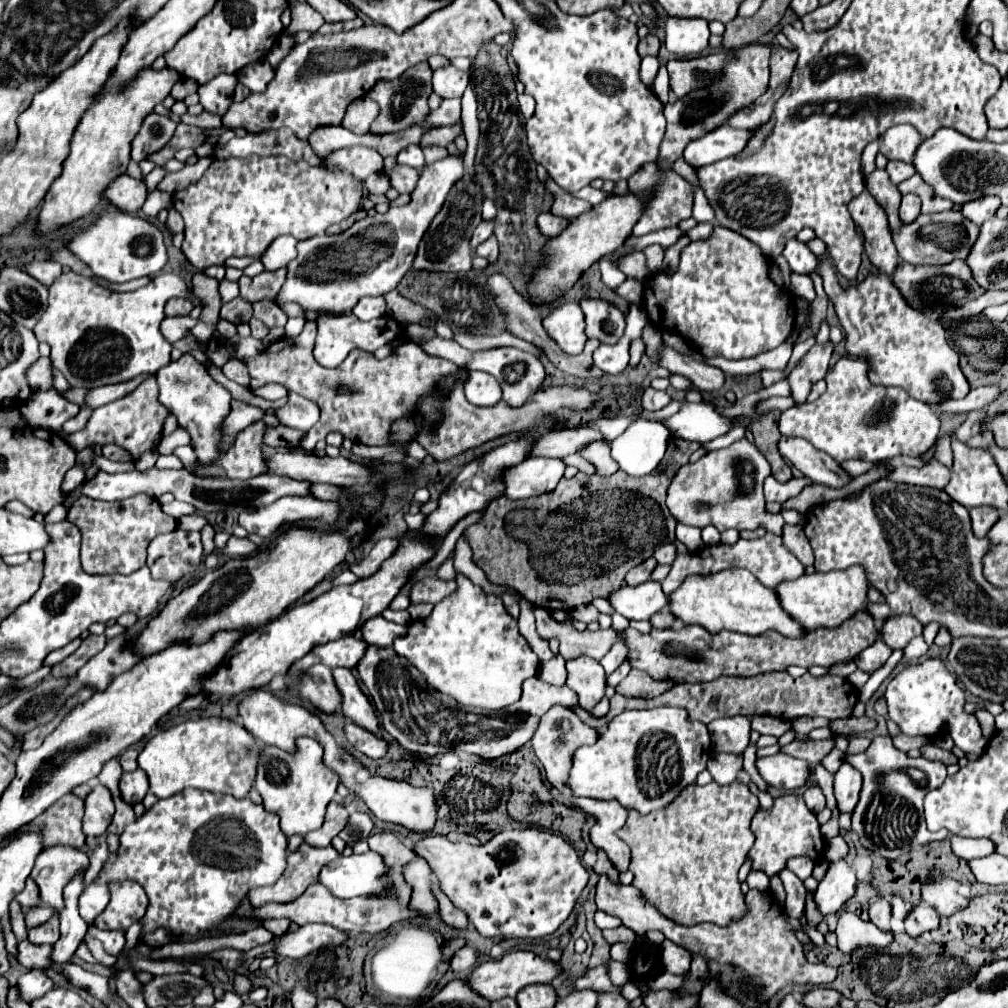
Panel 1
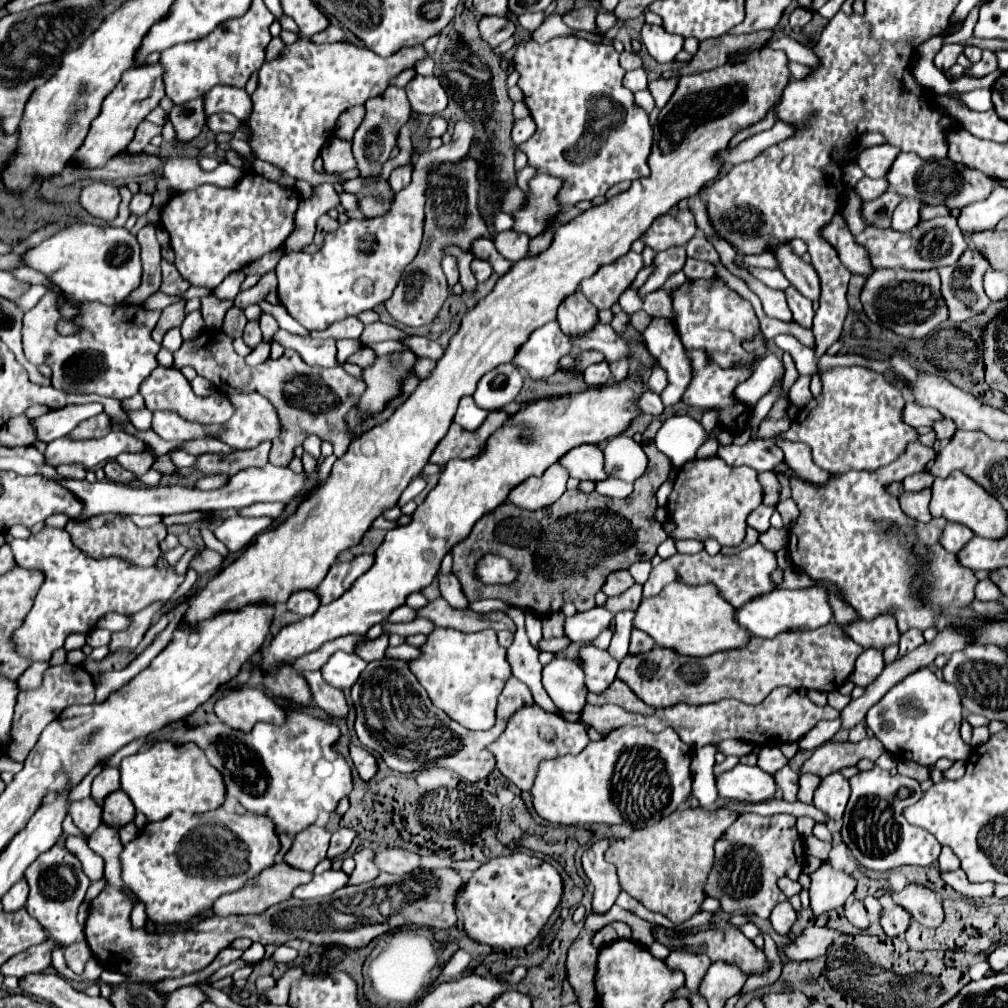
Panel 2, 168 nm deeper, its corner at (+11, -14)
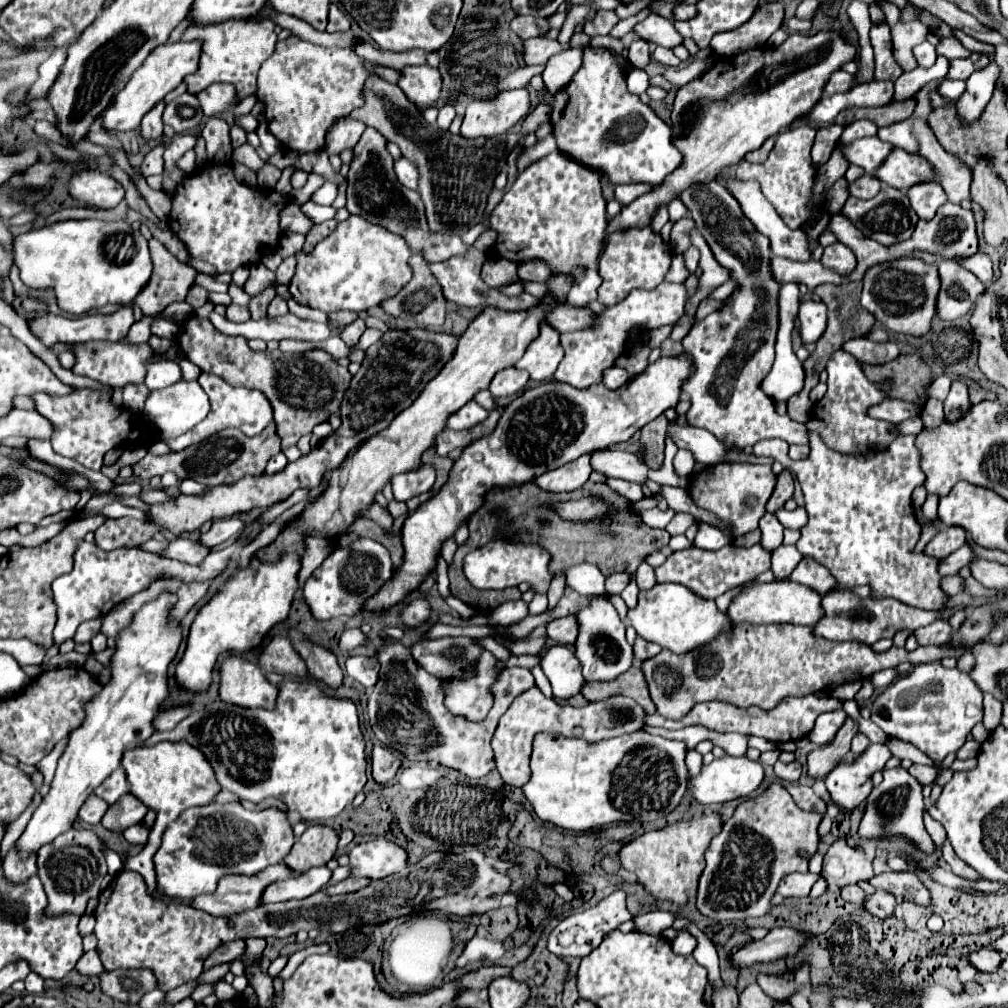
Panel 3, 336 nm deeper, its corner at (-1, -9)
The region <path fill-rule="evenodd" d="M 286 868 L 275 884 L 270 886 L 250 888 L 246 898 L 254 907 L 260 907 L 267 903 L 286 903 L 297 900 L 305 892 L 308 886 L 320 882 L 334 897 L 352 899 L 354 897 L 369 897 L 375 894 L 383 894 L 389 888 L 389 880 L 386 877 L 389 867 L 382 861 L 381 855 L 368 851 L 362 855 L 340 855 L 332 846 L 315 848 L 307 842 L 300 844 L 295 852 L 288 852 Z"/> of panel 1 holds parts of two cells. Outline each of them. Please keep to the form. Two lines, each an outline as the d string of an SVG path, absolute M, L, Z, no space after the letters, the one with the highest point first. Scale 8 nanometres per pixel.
M303 842L295 852L287 853L286 868L275 884L250 888L246 898L254 907L297 900L308 886L318 882L321 868L338 856L341 855L332 846L315 848Z
M376 852L341 855L321 868L318 882L337 898L369 897L389 888L388 870Z

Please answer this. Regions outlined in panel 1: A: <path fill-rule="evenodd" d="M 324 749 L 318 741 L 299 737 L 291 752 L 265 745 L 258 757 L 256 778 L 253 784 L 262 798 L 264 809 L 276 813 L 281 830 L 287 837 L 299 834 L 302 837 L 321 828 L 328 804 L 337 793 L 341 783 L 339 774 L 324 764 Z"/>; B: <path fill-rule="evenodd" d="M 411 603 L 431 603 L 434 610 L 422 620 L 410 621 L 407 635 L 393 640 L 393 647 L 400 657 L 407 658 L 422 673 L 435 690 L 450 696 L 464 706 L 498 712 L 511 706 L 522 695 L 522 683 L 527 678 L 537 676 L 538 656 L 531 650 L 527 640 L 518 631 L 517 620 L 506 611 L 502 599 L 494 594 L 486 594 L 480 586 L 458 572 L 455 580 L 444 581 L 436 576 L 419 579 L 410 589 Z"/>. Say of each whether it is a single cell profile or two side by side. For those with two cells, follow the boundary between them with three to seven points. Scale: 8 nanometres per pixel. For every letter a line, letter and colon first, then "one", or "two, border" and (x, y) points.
A: one
B: two, border (455, 580), (456, 589), (434, 605)

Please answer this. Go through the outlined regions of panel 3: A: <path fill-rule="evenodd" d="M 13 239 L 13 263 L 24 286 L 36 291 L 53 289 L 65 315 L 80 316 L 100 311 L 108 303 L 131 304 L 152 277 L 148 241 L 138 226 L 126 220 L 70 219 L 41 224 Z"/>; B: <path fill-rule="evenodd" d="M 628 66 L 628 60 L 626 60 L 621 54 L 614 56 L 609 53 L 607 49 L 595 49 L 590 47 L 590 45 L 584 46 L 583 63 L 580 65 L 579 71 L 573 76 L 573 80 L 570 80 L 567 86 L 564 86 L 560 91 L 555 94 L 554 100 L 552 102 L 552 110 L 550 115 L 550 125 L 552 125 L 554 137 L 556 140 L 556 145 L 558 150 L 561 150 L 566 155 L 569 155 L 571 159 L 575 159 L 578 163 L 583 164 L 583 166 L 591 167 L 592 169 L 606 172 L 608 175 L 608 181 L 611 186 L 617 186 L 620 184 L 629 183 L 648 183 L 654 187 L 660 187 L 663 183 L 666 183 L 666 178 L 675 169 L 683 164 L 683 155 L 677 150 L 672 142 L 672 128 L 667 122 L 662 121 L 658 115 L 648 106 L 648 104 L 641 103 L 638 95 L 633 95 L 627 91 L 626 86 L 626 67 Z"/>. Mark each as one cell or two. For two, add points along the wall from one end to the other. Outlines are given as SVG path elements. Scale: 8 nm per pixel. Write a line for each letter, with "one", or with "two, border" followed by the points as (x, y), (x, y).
A: one
B: one

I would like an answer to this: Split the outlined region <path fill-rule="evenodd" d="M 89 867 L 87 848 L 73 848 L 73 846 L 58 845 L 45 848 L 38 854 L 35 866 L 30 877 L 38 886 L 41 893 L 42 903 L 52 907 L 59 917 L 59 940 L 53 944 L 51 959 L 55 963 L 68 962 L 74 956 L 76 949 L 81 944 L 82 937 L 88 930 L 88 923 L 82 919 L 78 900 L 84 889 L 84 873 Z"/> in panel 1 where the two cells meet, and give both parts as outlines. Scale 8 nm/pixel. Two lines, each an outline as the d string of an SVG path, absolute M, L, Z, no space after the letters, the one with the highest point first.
M58 845L45 848L38 854L30 877L38 886L42 903L58 913L63 910L63 891L67 883L89 867L87 848Z
M79 873L64 887L63 910L57 913L61 935L59 940L53 944L51 954L51 959L55 963L70 961L88 930L88 923L82 919L78 908L78 900L84 884L84 874Z

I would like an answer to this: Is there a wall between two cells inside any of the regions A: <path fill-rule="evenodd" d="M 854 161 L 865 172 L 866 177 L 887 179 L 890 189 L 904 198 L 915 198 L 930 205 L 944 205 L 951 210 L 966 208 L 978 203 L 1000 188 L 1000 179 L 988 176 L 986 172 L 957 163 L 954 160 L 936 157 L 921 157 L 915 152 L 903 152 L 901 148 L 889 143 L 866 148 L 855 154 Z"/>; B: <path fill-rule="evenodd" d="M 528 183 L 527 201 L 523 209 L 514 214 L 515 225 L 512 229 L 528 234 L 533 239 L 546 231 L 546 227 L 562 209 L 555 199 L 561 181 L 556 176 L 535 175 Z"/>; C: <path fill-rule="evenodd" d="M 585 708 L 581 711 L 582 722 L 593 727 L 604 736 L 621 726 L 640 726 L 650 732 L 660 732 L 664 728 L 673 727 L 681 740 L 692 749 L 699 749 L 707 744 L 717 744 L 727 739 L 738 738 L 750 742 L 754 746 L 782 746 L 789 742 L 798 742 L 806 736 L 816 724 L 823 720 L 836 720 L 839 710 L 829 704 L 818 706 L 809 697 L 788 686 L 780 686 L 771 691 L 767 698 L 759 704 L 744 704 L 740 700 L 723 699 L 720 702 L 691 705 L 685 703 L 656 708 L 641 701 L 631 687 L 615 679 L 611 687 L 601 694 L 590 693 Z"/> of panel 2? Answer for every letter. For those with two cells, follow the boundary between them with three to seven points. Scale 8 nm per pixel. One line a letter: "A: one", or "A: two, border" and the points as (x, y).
A: two, border (902, 151), (891, 164), (886, 173), (886, 178)
B: one
C: two, border (588, 704), (615, 704), (627, 710), (644, 714), (649, 714), (655, 709)

